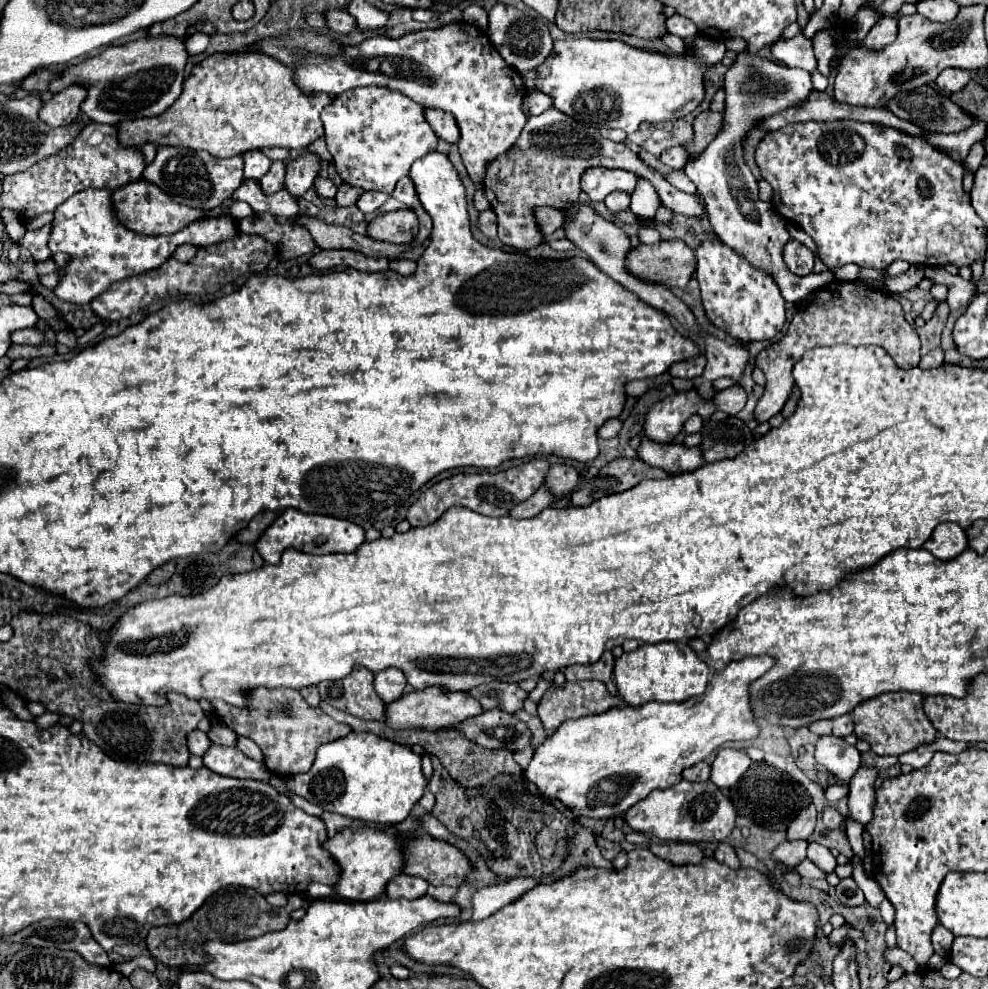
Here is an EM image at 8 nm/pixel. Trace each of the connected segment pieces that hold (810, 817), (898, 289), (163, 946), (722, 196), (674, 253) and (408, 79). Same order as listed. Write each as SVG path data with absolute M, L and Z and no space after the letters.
M814 805L804 807L798 813L798 817L790 823L790 827L788 827L788 839L808 839L814 833L816 817L818 817L818 811L814 809Z
M910 265L910 269L898 277L886 275L884 271L876 271L876 269L860 269L860 277L872 279L872 281L884 285L884 289L890 293L904 293L904 291L916 287L924 279L924 267Z
M224 889L216 893L210 901L206 901L188 921L180 925L154 927L146 937L148 953L170 967L186 967L186 965L204 965L204 943L218 937L218 941L244 941L250 937L264 935L266 931L280 931L288 925L290 913L304 905L302 897L290 895L286 907L272 907L266 903L262 895L252 889Z
M746 51L738 53L736 63L728 69L724 79L726 91L726 109L724 109L724 129L720 135L694 159L688 159L684 173L698 187L698 195L706 203L706 215L716 231L716 235L738 251L744 259L760 269L768 269L774 281L780 287L780 293L786 301L798 303L808 297L812 291L826 287L833 279L831 271L810 273L798 277L788 271L782 261L782 249L788 243L790 235L786 231L784 217L780 217L770 203L758 199L758 185L750 169L742 159L742 137L752 131L764 117L770 117L778 111L798 105L810 93L810 73L804 69L788 69L770 59L760 59Z
M682 239L638 245L628 253L628 271L666 287L686 287L696 273L696 255Z
M464 21L406 33L400 39L386 35L370 37L360 45L344 47L344 53L336 57L336 61L308 57L294 69L294 75L296 85L308 93L324 91L336 97L348 89L380 85L404 93L426 109L452 113L462 135L458 149L476 189L484 189L484 169L488 169L488 161L506 153L516 143L528 119L522 111L526 85L520 73L508 67L500 53L492 49L484 31Z

